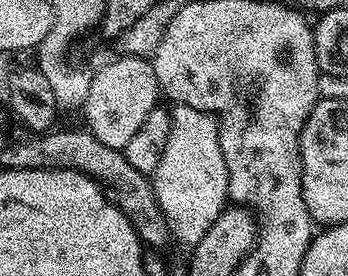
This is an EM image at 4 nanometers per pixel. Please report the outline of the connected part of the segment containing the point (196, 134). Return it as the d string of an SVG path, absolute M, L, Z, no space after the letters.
M188 105L171 109L169 143L165 143L165 155L157 163L153 184L172 238L186 247L201 243L205 231L213 227L213 219L229 205L229 175L225 171L225 155L221 155L219 122L212 114Z

